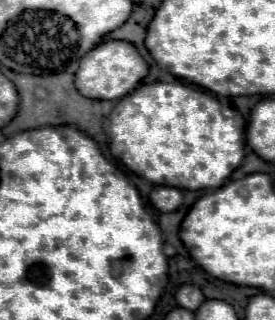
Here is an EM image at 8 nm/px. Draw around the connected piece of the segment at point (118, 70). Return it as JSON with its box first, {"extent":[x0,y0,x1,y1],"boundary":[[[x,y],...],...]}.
{"extent":[75,40,147,100],"boundary":[[[107,40],[97,44],[81,58],[79,70],[75,72],[75,88],[85,98],[119,100],[127,96],[145,76],[147,76],[147,64],[133,44],[125,40]]]}

